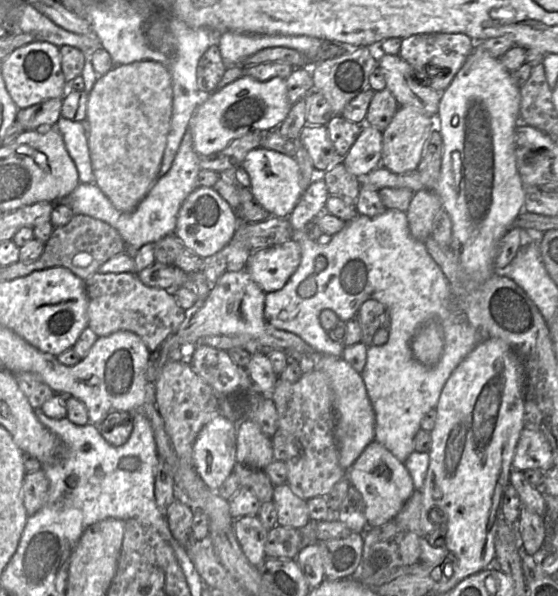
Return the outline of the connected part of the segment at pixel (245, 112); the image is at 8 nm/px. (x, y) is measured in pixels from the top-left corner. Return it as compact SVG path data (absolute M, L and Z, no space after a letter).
M244 74L221 90L202 96L189 122L194 149L199 156L205 157L223 150L246 134L275 130L285 120L291 107L285 79L274 77L261 82Z

